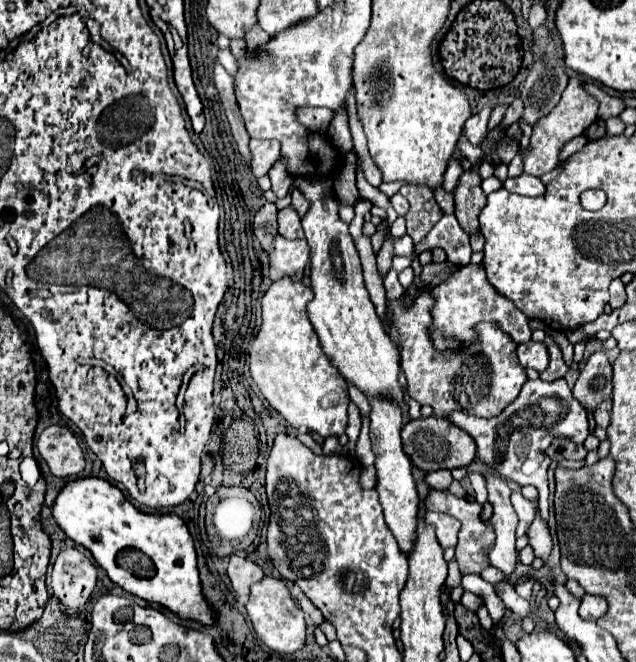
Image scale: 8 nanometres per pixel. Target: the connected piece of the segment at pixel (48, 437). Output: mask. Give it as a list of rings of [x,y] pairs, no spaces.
[[[49,426],[37,440],[37,450],[57,478],[77,476],[85,468],[83,450],[77,438],[65,426]]]

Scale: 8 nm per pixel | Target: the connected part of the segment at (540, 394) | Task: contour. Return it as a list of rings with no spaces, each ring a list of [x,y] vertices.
[[[527,380],[519,392],[519,396],[495,418],[477,418],[465,412],[451,412],[447,416],[449,422],[465,430],[477,442],[477,456],[493,468],[493,472],[501,478],[511,478],[519,486],[531,484],[539,491],[539,512],[545,522],[549,519],[549,487],[545,480],[545,472],[549,466],[549,458],[545,450],[549,444],[565,436],[575,444],[583,444],[589,436],[589,422],[585,408],[573,398],[567,382],[543,382],[543,380]]]

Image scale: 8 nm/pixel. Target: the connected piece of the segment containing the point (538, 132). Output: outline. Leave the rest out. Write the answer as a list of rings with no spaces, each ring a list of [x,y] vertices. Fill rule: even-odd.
[[[577,76],[569,78],[569,86],[565,88],[559,104],[539,120],[539,124],[533,128],[531,134],[531,148],[525,154],[525,172],[533,174],[533,176],[541,176],[545,172],[551,172],[559,160],[559,150],[563,148],[563,144],[567,144],[569,140],[573,140],[575,136],[581,136],[583,130],[597,120],[597,108],[599,102],[597,98],[593,98],[591,94],[587,94],[585,90],[585,82]]]

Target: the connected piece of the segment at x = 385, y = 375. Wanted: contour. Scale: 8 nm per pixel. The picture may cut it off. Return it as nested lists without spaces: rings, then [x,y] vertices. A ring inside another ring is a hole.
[[[295,178],[299,190],[311,202],[309,212],[303,218],[305,238],[311,250],[311,288],[315,298],[307,304],[309,318],[321,338],[325,354],[345,380],[361,388],[367,396],[389,396],[403,408],[403,424],[409,422],[407,406],[403,402],[403,390],[397,382],[399,354],[391,338],[383,330],[381,320],[375,314],[375,306],[369,300],[359,254],[349,234],[349,226],[341,222],[337,208],[339,202],[331,194],[331,180],[327,178]]]

